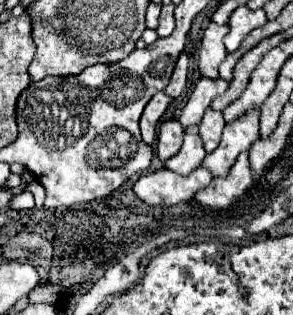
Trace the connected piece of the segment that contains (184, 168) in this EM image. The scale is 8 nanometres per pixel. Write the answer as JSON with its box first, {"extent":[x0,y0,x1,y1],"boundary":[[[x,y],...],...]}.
{"extent":[165,129,205,175],"boundary":[[[185,129],[183,133],[183,147],[181,151],[165,161],[165,167],[179,173],[179,175],[187,175],[191,173],[197,165],[201,165],[203,157],[205,157],[205,149],[203,149],[203,141],[199,137],[199,133],[191,133],[191,129]]]}

